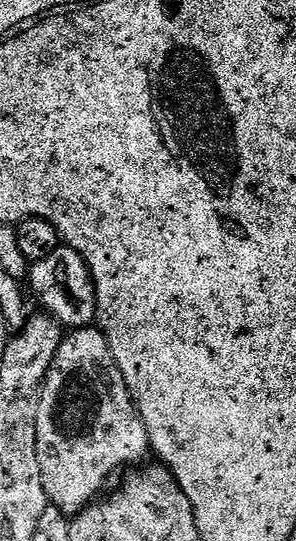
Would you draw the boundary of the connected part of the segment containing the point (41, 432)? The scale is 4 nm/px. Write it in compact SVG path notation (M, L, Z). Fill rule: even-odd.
M95 326L73 330L65 334L64 340L60 342L40 392L36 448L38 465L42 469L42 485L48 494L49 504L69 517L78 514L89 503L99 500L105 490L103 487L115 471L123 472L133 465L143 464L147 460L144 458L150 455L146 425L132 404L122 373L116 368L108 348L108 338Z

